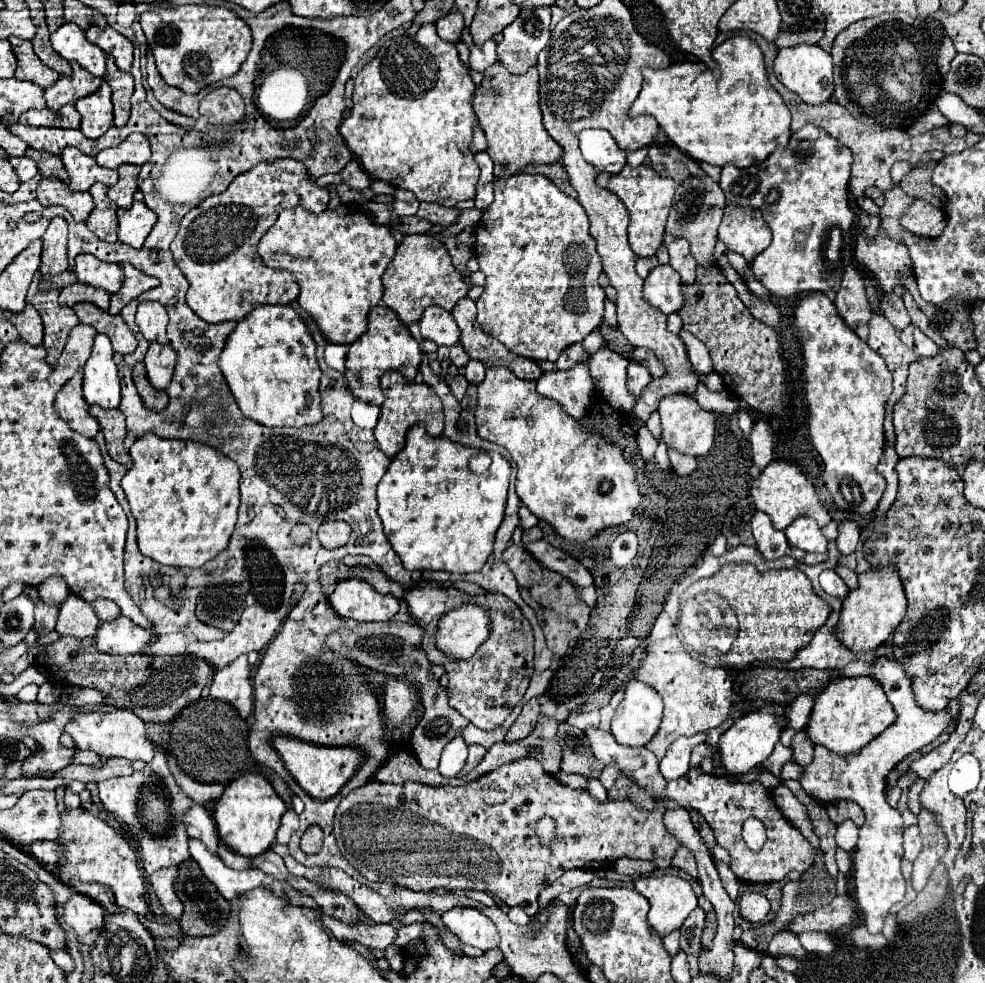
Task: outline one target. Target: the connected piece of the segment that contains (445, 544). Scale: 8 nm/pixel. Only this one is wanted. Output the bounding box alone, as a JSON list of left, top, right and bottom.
[377,423,511,573]

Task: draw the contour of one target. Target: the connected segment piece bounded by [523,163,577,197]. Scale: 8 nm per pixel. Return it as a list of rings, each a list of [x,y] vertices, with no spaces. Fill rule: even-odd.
[[[553,163],[553,165],[527,165],[525,169],[523,169],[525,173],[539,173],[539,175],[545,175],[545,177],[549,177],[565,195],[569,195],[569,197],[577,197],[577,193],[573,191],[573,187],[571,187],[571,183],[569,183],[569,179],[567,179],[567,171],[565,171],[565,167],[561,165],[561,163]]]

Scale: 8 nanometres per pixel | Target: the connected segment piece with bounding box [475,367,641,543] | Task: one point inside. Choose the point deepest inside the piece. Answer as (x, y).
(561, 465)

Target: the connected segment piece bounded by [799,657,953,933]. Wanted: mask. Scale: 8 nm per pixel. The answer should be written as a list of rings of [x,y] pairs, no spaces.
[[[879,657],[875,661],[875,675],[873,675],[881,687],[885,689],[895,713],[897,713],[897,721],[879,735],[879,739],[873,739],[871,743],[867,743],[859,753],[853,753],[853,755],[837,755],[833,751],[829,751],[827,747],[823,745],[815,745],[815,757],[811,761],[811,765],[805,767],[805,773],[803,777],[799,779],[799,783],[803,785],[803,789],[809,793],[809,795],[815,795],[817,799],[825,801],[825,803],[831,803],[835,799],[851,799],[855,803],[861,805],[861,809],[865,811],[865,823],[863,827],[859,829],[859,841],[857,841],[857,847],[853,851],[853,865],[855,865],[855,895],[857,895],[857,905],[861,909],[861,915],[865,919],[865,927],[869,929],[869,933],[881,933],[881,927],[883,927],[883,921],[885,921],[885,915],[889,913],[891,905],[899,903],[905,895],[905,879],[901,875],[901,859],[903,859],[903,819],[899,815],[897,809],[893,809],[887,799],[885,799],[885,777],[887,773],[909,753],[913,751],[919,751],[923,749],[925,745],[929,745],[931,741],[935,741],[945,729],[947,725],[951,725],[953,717],[947,713],[947,711],[939,711],[939,713],[927,713],[923,711],[915,699],[913,699],[913,693],[911,693],[911,681],[909,677],[905,675],[903,667],[893,661],[893,659],[887,659],[887,657]]]

